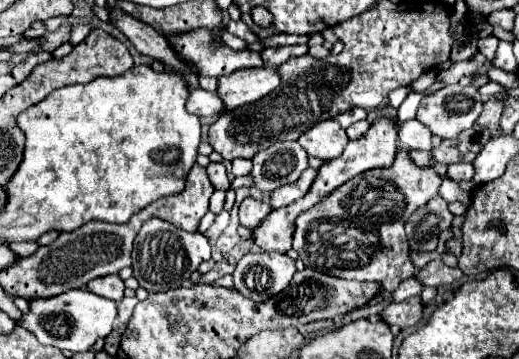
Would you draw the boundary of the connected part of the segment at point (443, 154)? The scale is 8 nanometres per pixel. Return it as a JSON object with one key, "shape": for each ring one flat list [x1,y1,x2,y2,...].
{"shape":[[475,124,459,138,455,140,443,140,439,150,433,150,433,158,439,164,455,164,455,162,473,162,475,156,481,152,481,148,491,140,491,134,487,128]]}

